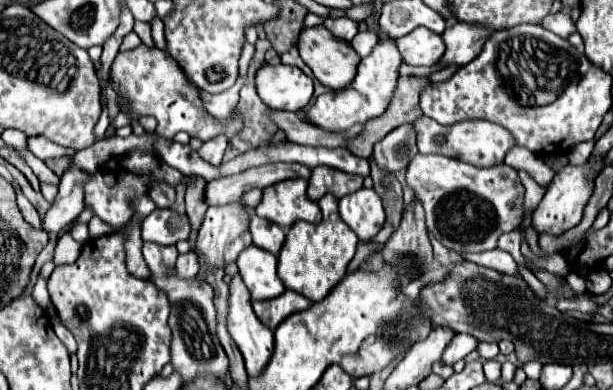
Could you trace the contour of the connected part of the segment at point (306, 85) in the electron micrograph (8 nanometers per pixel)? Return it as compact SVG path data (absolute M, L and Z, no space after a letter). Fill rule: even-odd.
M265 63L255 75L255 85L263 103L279 111L301 111L313 95L313 81L299 67L283 63Z

